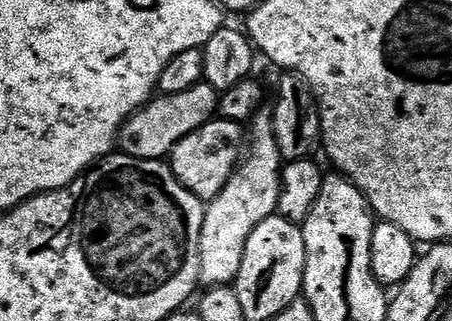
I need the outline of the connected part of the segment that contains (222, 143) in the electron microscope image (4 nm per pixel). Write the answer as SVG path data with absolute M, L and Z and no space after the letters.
M218 116L213 122L204 124L204 128L196 128L170 154L168 165L174 171L176 180L192 196L196 196L203 204L209 204L217 194L228 184L228 180L233 176L238 168L238 163L244 154L244 130L237 122L229 122L227 118Z

